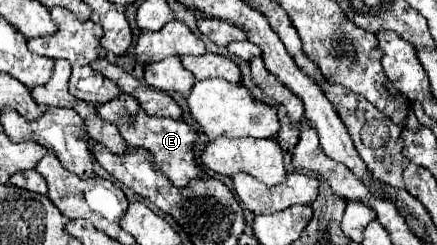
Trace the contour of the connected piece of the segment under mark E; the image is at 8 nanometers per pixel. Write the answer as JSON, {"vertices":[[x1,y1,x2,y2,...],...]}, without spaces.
{"vertices":[[126,93,118,97,118,101,108,101,108,105,98,109,98,115,116,125,124,137,124,141,130,147,142,147,148,149,154,155,154,165,160,169,176,187,188,187,192,179,198,179,202,169,196,163,194,155,194,143,198,139,198,133,186,125,184,121,174,121,174,119,164,119,164,117,146,117,146,113,140,109,138,101]]}

